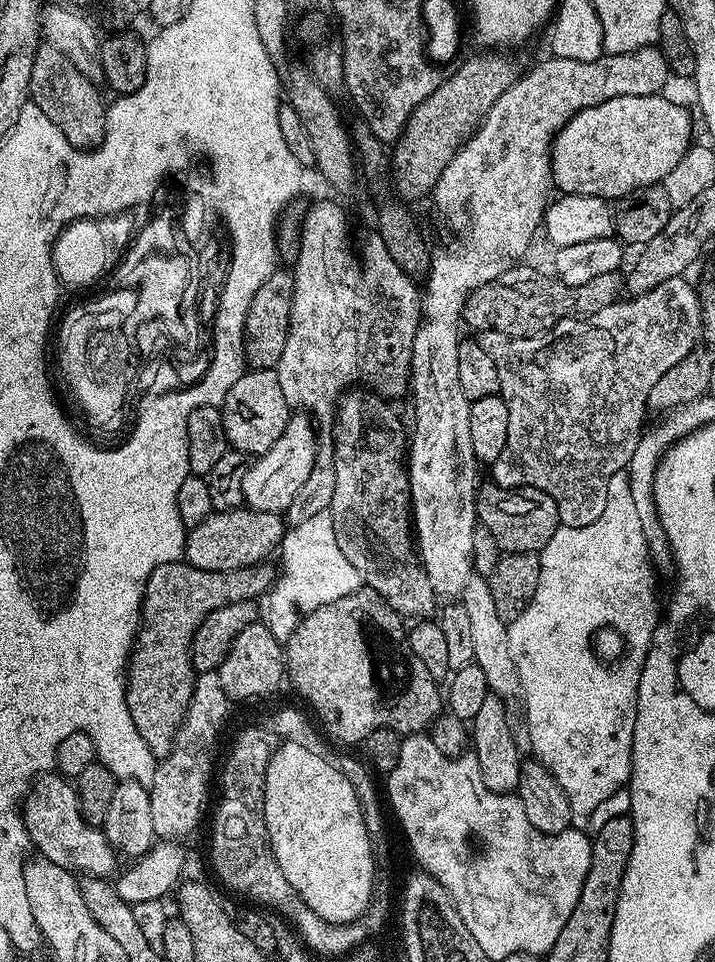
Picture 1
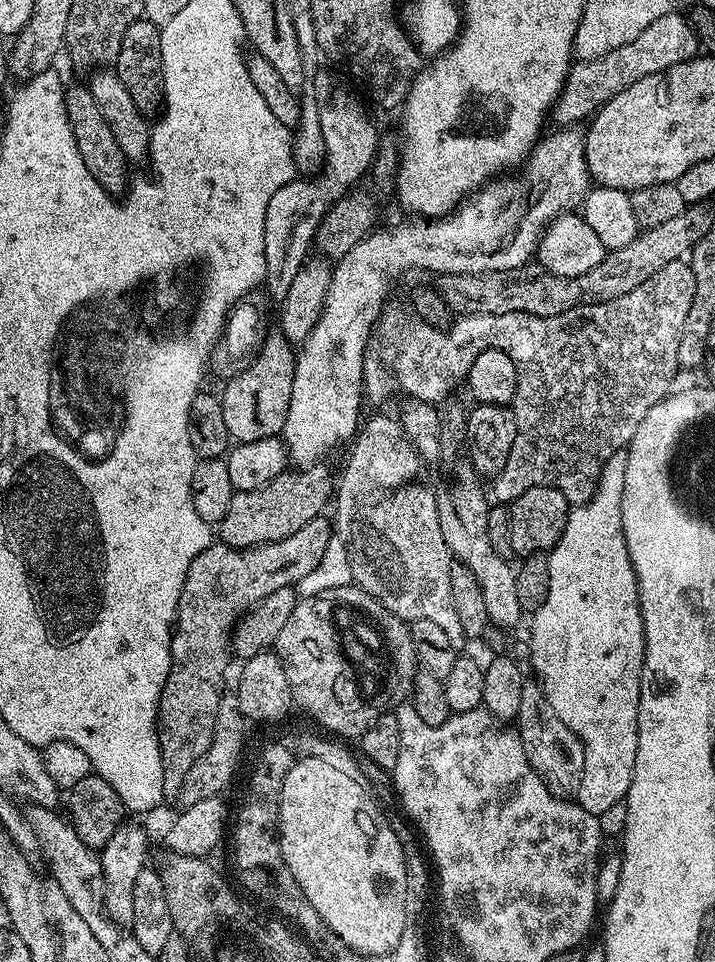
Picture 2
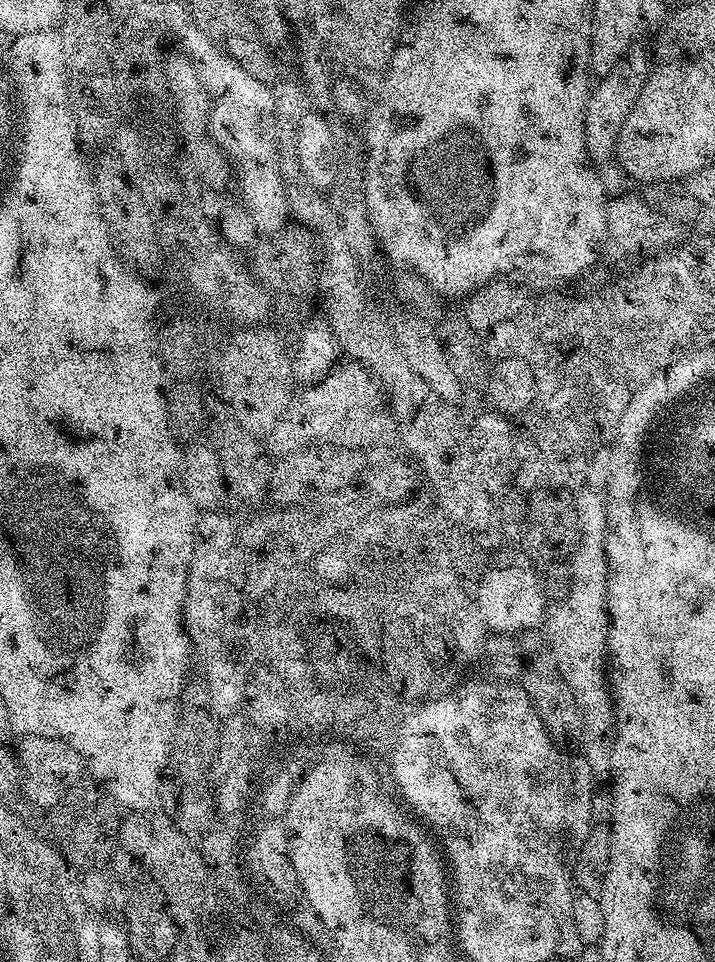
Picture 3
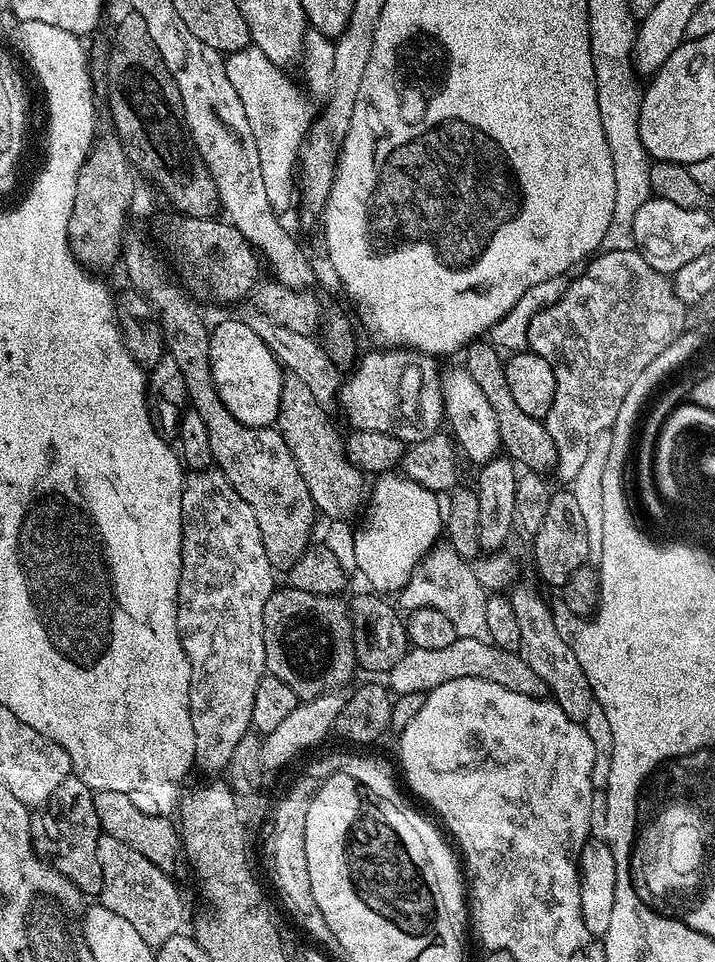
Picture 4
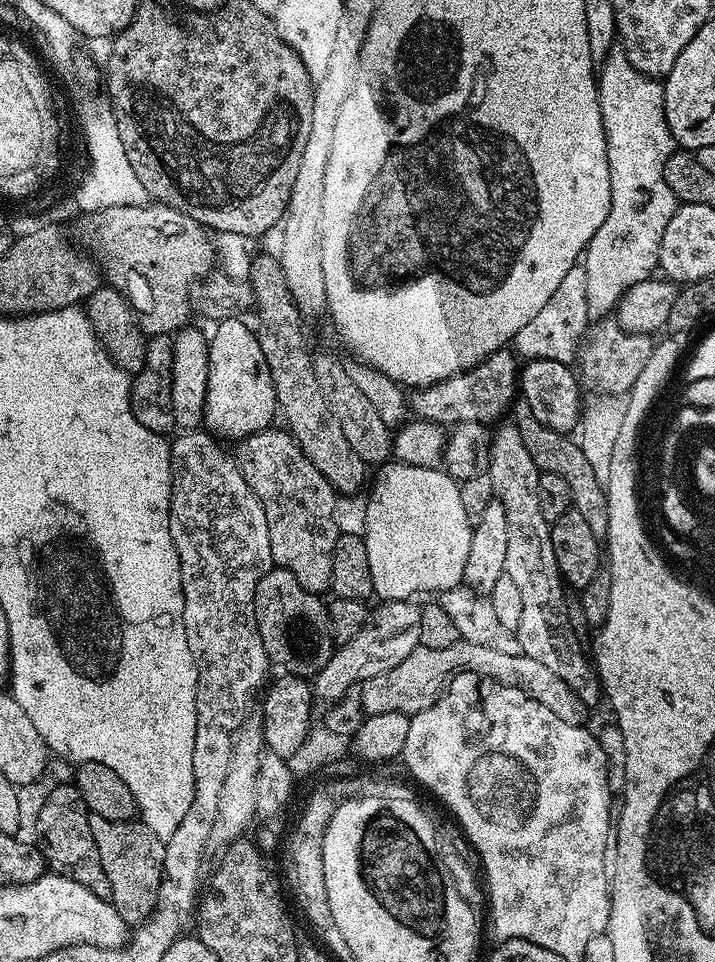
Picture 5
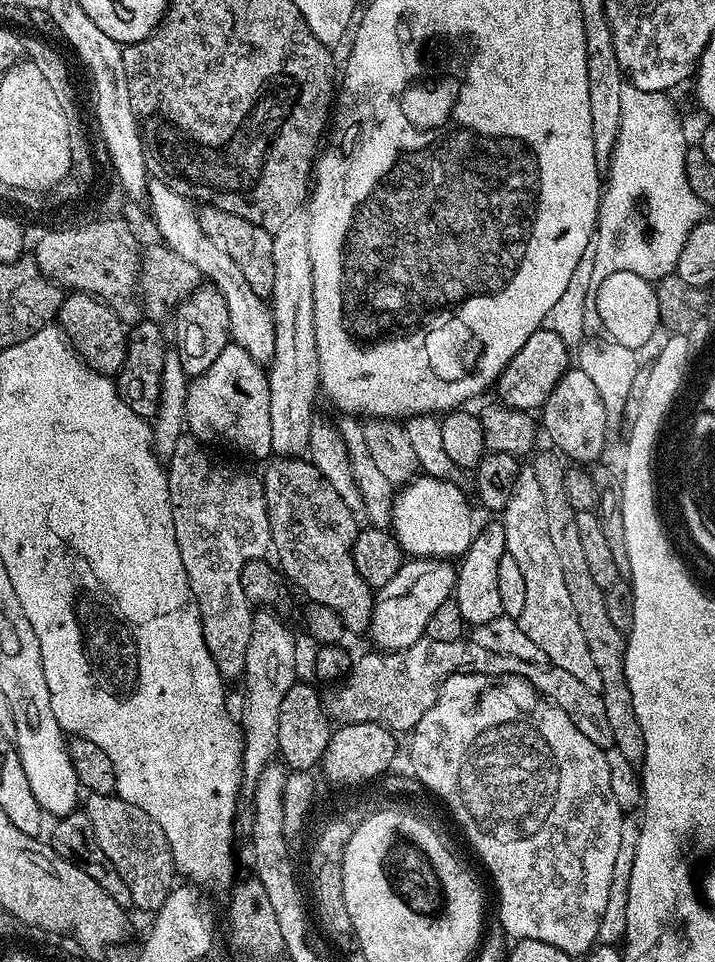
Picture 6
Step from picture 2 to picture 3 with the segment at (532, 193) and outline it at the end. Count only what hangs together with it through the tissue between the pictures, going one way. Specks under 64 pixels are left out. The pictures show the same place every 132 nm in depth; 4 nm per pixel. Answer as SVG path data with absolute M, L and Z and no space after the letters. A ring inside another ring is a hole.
M634 44L625 52L624 59L605 73L599 82L589 91L587 104L584 107L583 134L586 142L589 161L598 168L612 164L615 159L615 149L618 134L626 122L626 115L630 114L634 103L642 92L642 87L648 81L652 69L652 62L642 44Z

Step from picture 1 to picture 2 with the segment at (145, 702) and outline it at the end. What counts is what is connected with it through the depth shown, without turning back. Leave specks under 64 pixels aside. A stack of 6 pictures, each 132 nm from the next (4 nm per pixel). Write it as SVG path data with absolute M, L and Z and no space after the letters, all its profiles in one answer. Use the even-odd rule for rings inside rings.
M317 518L306 522L306 526L302 526L302 530L296 531L295 534L290 534L290 538L282 538L273 544L259 544L256 548L232 548L223 542L213 542L206 550L202 550L202 554L198 554L198 558L194 558L194 562L190 562L172 634L172 669L160 695L160 709L156 715L165 797L175 797L183 786L192 764L208 753L214 734L217 685L220 685L220 678L229 671L230 637L240 617L252 611L257 604L262 604L263 600L275 591L288 590L299 585L300 580L306 578L306 574L310 574L310 570L314 570L318 562L322 562L322 554L326 554L328 542L333 536L329 521L327 524L324 518Z

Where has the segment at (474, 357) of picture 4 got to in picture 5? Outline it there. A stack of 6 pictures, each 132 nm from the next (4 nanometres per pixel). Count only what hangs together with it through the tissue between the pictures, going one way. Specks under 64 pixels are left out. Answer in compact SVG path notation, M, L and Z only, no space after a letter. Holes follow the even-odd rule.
M517 399L512 407L513 423L516 425L519 434L522 435L522 442L530 453L530 458L538 466L541 472L558 473L565 478L566 484L570 486L573 509L582 514L582 518L589 523L596 540L605 541L608 537L609 514L608 497L603 483L597 479L586 454L583 453L579 441L563 432L554 431L548 426L542 425L533 416L530 404Z

